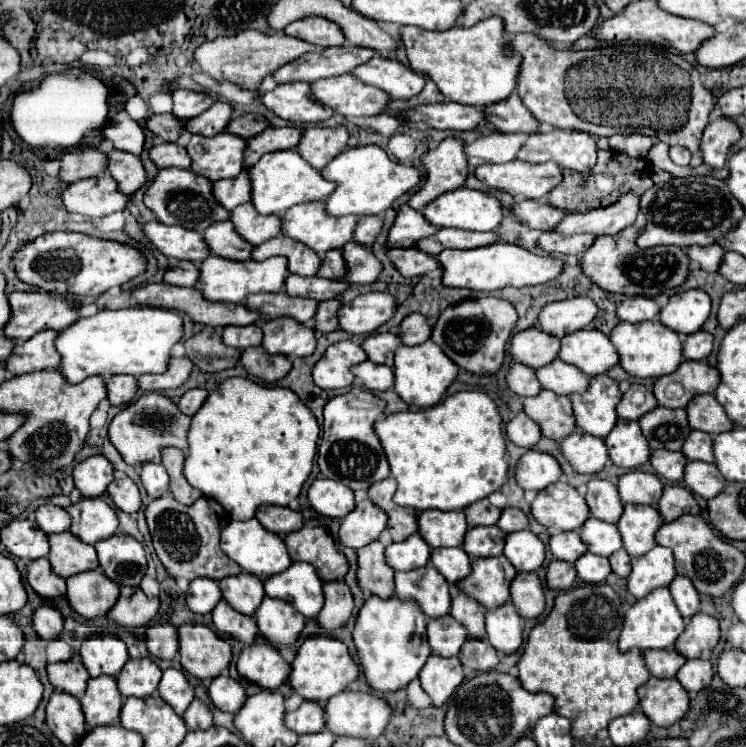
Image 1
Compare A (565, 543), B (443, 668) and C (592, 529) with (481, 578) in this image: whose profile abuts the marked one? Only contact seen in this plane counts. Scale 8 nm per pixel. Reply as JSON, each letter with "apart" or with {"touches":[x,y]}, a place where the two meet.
{"A":"apart","B":"apart","C":"apart"}

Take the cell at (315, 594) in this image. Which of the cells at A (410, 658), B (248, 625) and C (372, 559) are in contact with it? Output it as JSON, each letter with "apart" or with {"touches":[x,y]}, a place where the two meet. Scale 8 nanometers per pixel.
{"A":"apart","B":"apart","C":"apart"}

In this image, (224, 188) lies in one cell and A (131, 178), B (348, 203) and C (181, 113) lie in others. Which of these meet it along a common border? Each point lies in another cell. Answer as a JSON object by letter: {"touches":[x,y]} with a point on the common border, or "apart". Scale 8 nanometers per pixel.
{"A":"apart","B":"apart","C":"apart"}

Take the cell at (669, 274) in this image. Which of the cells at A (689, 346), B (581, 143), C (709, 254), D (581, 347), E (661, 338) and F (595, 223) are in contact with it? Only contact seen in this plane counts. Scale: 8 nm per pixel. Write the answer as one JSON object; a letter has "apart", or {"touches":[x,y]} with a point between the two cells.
{"A":"apart","B":"apart","C":{"touches":[687,257]},"D":"apart","E":"apart","F":{"touches":[621,230]}}

